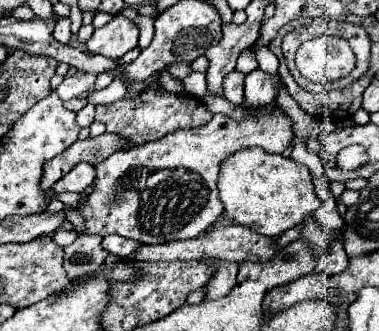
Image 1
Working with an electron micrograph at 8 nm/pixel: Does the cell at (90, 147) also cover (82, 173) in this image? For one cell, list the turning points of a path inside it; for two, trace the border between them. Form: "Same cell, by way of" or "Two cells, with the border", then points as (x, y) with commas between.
Two cells, with the border (53, 187), (63, 176), (65, 176), (65, 174), (68, 174), (75, 166), (77, 166), (77, 164), (89, 163), (91, 166), (95, 167)

